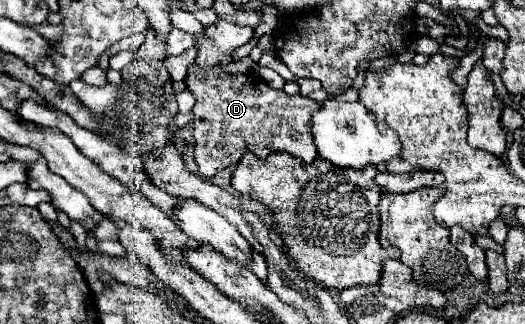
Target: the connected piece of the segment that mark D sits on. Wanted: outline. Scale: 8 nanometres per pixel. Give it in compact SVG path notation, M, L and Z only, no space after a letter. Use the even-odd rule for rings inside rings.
M193 62L187 68L185 86L195 96L193 136L197 142L195 162L201 176L211 178L223 168L235 168L247 152L261 160L273 150L289 152L307 164L317 158L311 138L311 116L319 110L319 102L301 94L289 96L283 90L275 90L255 72L231 74L219 64L203 68Z

